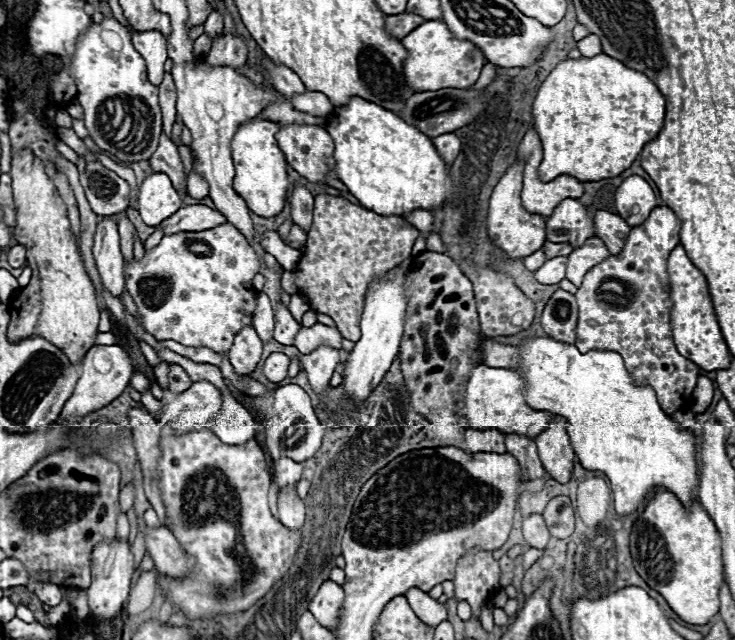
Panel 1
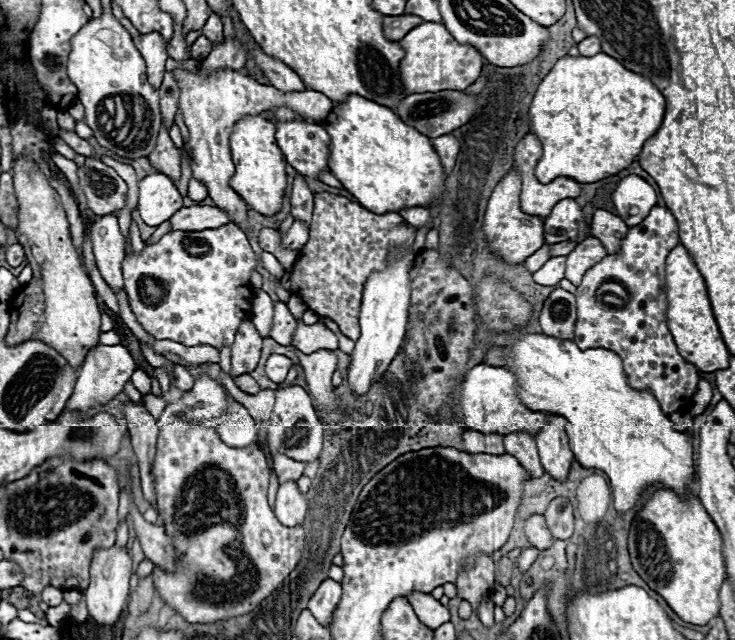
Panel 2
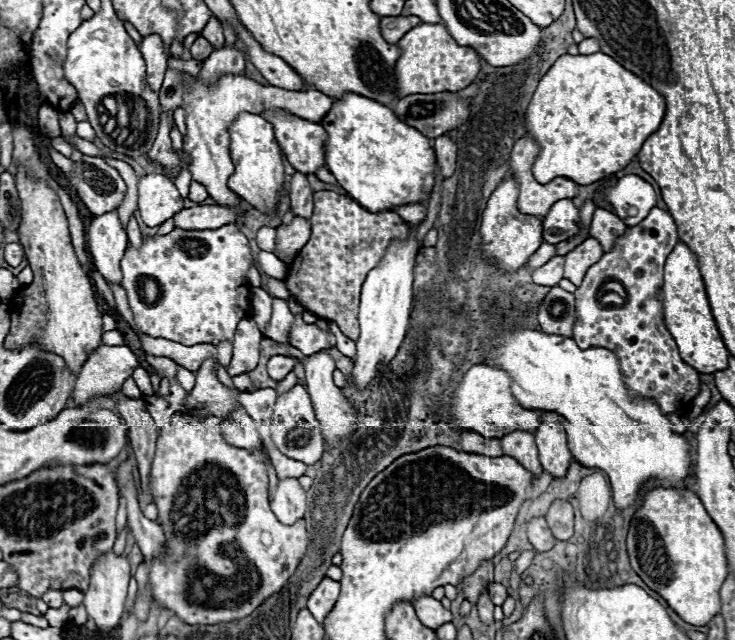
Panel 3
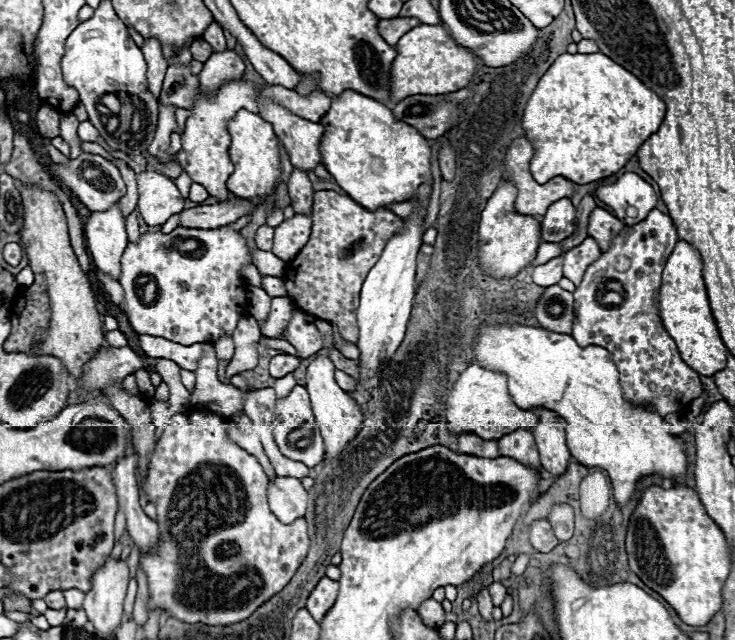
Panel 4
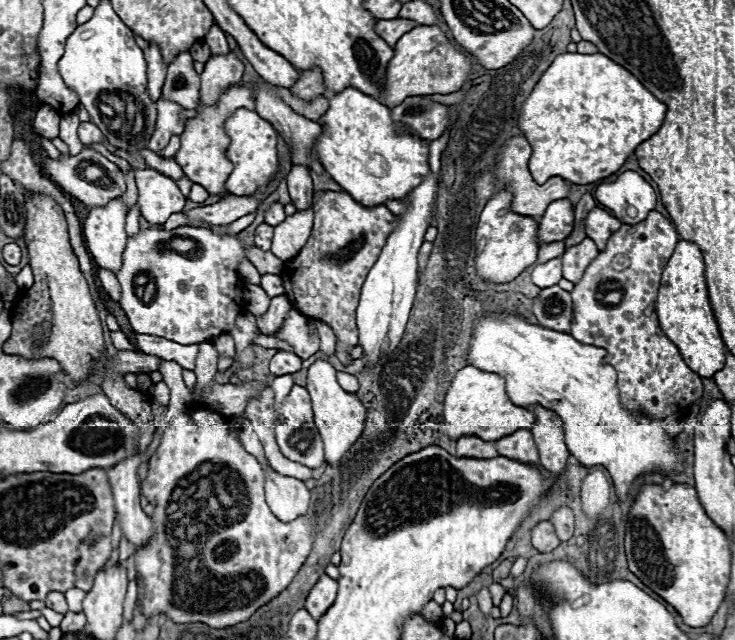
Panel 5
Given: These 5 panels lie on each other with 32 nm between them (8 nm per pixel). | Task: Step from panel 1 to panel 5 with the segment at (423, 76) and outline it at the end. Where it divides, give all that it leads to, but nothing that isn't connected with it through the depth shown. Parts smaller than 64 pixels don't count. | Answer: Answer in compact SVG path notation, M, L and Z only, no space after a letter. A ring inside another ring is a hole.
M416 26L414 30L406 32L394 46L394 56L388 62L382 84L382 100L388 108L392 108L410 96L458 92L468 78L470 68L472 58L466 52L454 50L452 42L448 42L438 26Z

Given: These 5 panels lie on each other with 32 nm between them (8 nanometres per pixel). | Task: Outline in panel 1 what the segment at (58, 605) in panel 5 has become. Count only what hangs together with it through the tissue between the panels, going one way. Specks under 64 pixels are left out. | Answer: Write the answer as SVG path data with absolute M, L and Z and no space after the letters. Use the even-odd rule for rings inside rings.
M44 584L36 590L36 596L48 604L48 606L58 606L62 602L62 592L58 586L52 586L52 584Z

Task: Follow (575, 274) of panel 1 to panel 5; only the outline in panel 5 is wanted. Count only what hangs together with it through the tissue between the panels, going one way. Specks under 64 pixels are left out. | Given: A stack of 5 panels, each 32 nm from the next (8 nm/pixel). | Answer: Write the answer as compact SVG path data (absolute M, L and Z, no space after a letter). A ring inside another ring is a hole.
M584 238L580 244L566 248L566 252L560 256L564 278L576 284L582 278L588 262L592 262L592 258L596 258L598 252L600 250L596 248L596 244L590 238Z

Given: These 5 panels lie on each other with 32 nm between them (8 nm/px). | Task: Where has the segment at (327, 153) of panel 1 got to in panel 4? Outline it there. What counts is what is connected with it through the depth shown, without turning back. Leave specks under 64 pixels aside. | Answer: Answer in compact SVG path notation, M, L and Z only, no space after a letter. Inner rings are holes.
M260 96L258 108L258 114L274 126L276 136L288 150L292 166L310 172L316 164L322 162L318 144L324 134L324 128L320 124L292 114L288 108L276 104L266 96Z

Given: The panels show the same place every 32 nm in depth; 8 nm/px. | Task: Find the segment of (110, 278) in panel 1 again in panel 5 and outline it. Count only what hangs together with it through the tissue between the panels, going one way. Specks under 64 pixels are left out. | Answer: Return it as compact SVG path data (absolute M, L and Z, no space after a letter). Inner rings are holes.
M122 196L110 200L106 206L90 208L84 222L84 240L100 268L116 272L122 266L122 252L126 246L124 230L126 206Z

